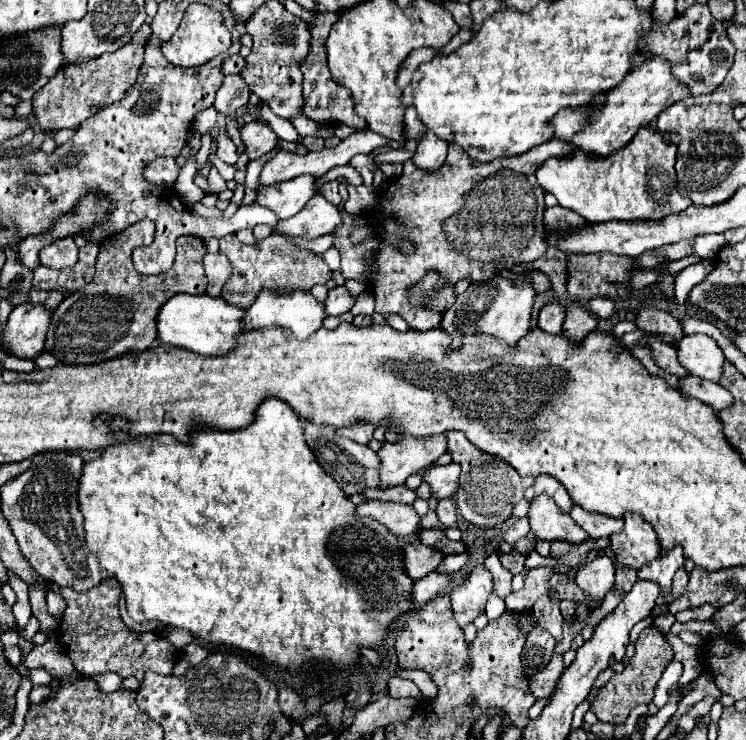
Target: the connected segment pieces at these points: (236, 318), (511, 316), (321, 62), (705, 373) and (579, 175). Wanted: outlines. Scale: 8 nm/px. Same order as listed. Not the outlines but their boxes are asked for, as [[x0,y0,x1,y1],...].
[[157,294,247,356],[441,272,535,346],[301,14,361,128],[677,334,725,382],[537,128,693,224]]

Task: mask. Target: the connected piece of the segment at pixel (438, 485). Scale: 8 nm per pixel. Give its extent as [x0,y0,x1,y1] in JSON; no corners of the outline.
[423,462,461,498]

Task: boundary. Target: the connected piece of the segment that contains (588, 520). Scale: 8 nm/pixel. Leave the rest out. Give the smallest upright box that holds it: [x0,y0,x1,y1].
[569,504,623,540]

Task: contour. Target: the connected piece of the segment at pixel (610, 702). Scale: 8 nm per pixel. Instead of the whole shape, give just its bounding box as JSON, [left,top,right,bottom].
[591,626,673,724]

